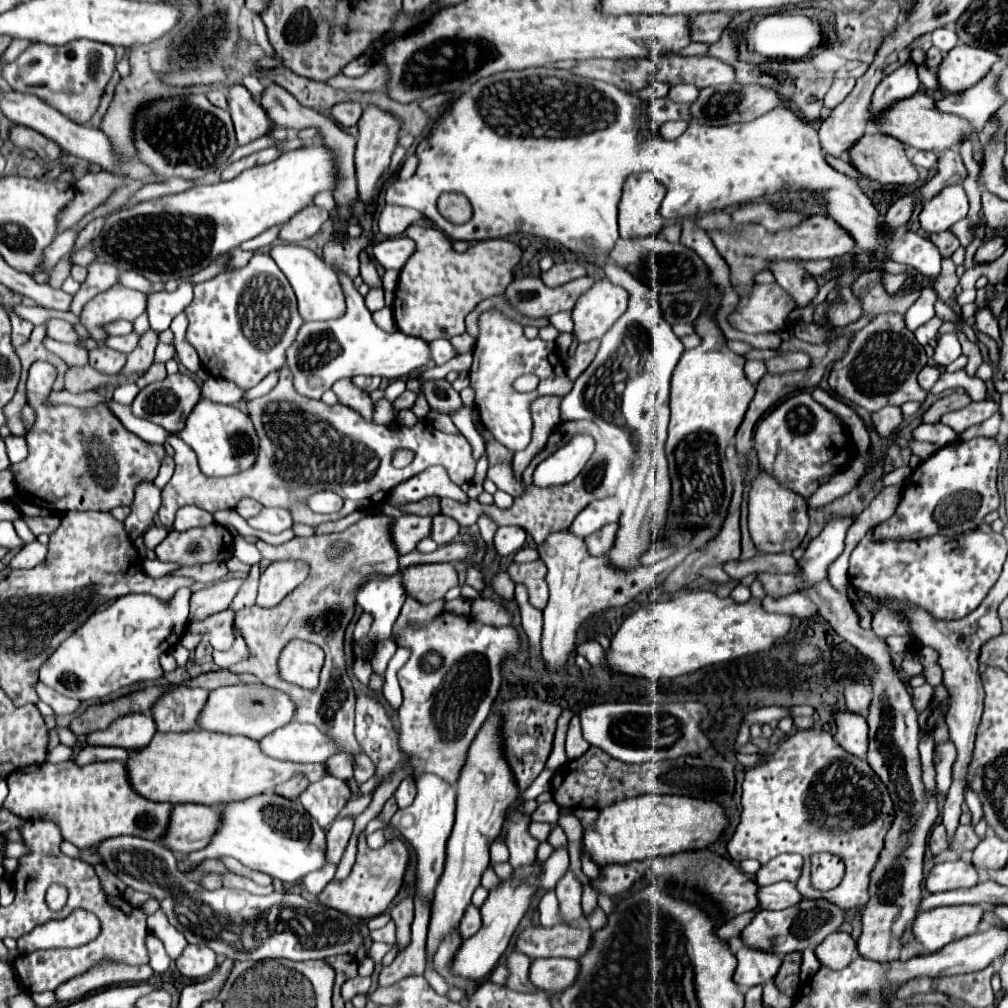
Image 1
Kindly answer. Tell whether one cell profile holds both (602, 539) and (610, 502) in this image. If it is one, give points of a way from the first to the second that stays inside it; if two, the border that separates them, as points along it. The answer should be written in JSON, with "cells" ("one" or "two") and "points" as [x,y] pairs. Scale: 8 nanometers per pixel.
{"cells":"two","points":[[584,538],[594,533],[594,531],[598,531],[598,529],[601,529],[602,527],[609,525],[610,523],[618,522]]}

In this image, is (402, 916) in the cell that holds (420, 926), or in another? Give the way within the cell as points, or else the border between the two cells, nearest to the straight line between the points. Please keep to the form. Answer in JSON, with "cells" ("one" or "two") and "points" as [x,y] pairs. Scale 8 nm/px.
{"cells":"two","points":[[397,954],[400,954],[411,943],[411,926],[415,915],[414,898]]}

